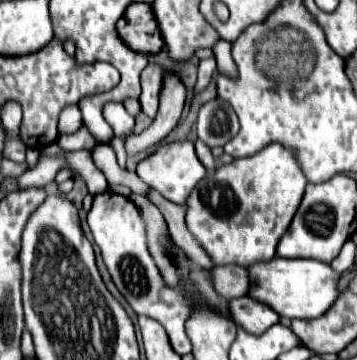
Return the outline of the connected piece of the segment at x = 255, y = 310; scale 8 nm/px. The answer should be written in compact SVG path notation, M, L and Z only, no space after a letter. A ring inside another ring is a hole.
M239 297L239 299L231 301L229 309L231 309L233 321L239 323L249 333L263 333L271 325L281 321L281 317L271 307L267 307L265 303L261 303L257 299L251 299L251 297Z

